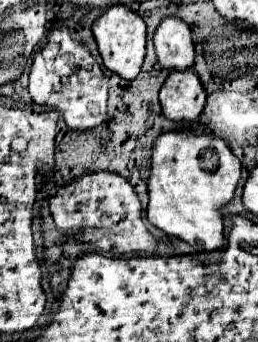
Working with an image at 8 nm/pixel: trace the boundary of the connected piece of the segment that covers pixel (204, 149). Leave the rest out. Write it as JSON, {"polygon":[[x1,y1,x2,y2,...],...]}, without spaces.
{"polygon":[[188,131,162,133,152,149,152,169,148,179,150,203,148,221,172,233,188,245,200,245,206,253,224,245,224,207,232,201,242,173,242,163,228,145,212,135,194,135]]}

